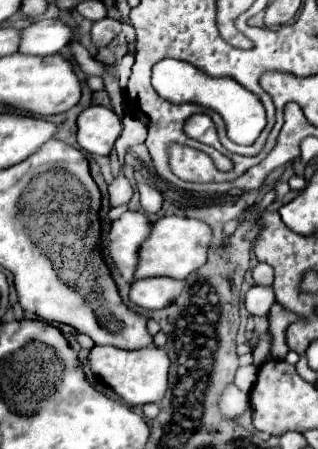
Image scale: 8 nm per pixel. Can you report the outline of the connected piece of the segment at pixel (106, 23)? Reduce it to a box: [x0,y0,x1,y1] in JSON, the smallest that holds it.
[92,18,122,48]

